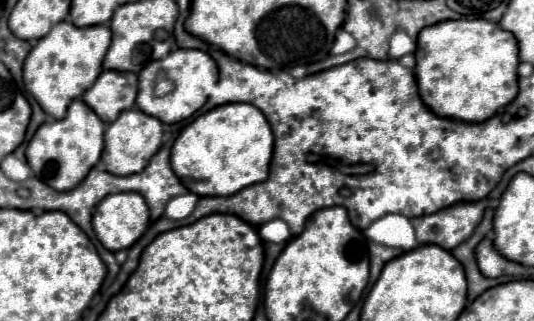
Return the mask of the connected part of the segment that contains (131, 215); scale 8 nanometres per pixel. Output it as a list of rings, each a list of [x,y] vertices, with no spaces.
[[[119,192],[105,196],[93,214],[93,228],[101,244],[111,250],[131,248],[149,226],[149,208],[141,194]]]

